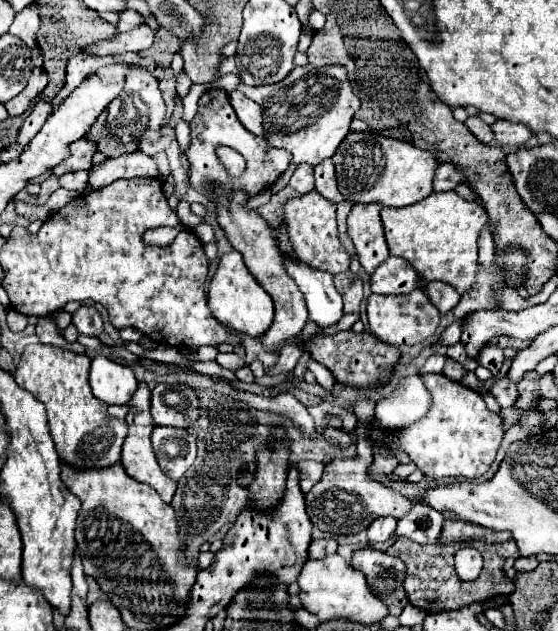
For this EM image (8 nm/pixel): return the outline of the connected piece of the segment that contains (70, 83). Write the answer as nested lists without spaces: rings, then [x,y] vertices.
[[[81,53],[81,55],[71,57],[69,63],[67,63],[67,83],[65,83],[65,87],[59,91],[59,95],[53,99],[53,111],[57,111],[59,105],[63,103],[63,99],[69,97],[69,95],[71,95],[85,79],[89,79],[99,67],[115,65],[115,63],[139,63],[139,65],[149,67],[149,71],[151,71],[153,75],[157,75],[159,79],[163,77],[153,59],[143,59],[143,57],[139,57],[137,53],[103,55],[103,57],[95,57],[95,55],[85,55],[85,53]]]

